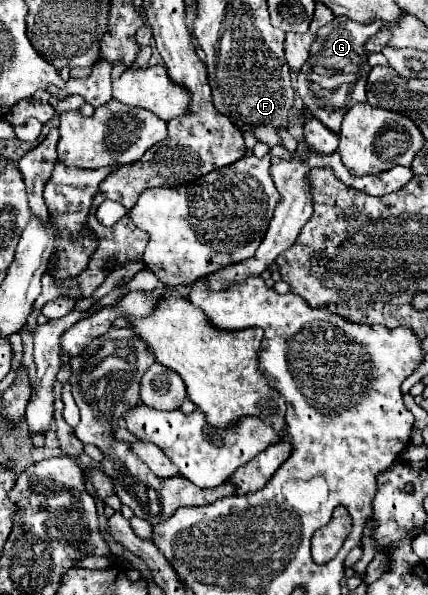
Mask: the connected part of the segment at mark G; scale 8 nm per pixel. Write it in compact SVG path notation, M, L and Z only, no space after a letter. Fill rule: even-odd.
M337 16L333 22L319 28L317 38L311 46L307 62L299 70L297 78L297 94L301 96L305 108L319 118L329 130L339 132L343 116L353 104L365 102L365 84L367 76L371 72L371 66L367 64L367 52L365 42L371 38L371 28L367 24L359 24L349 20L347 16ZM339 88L347 88L345 96L335 96Z

